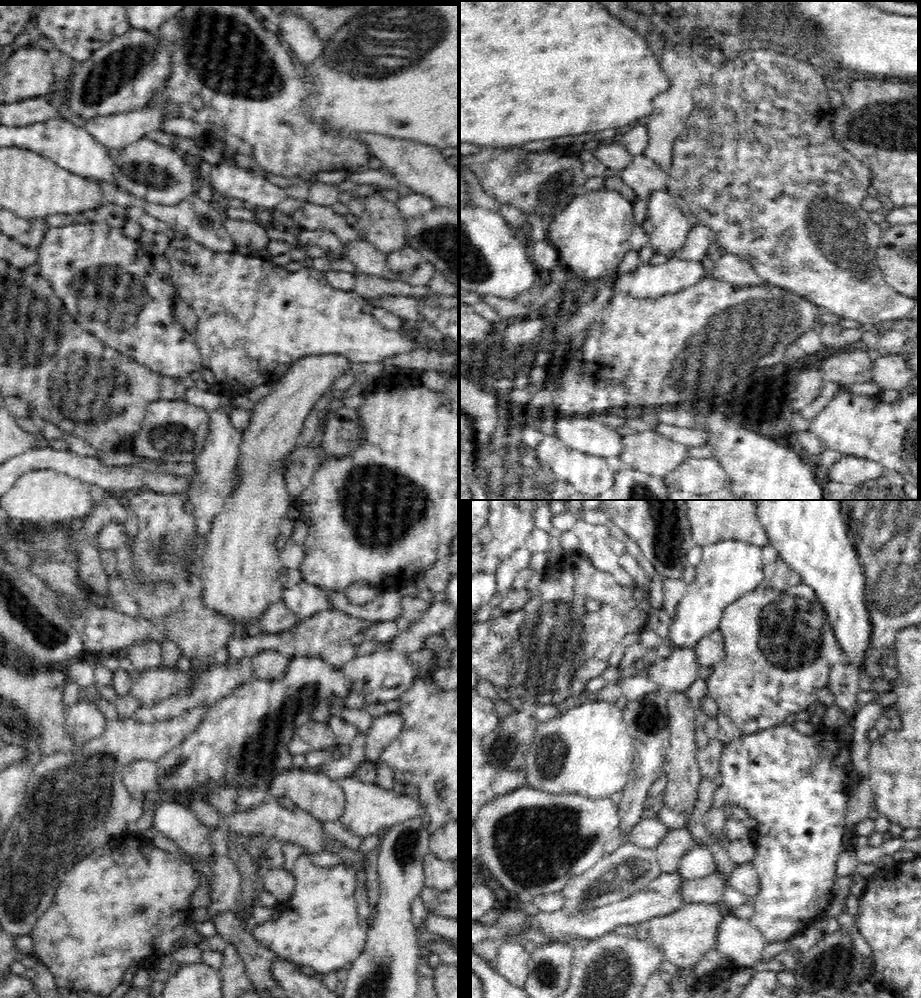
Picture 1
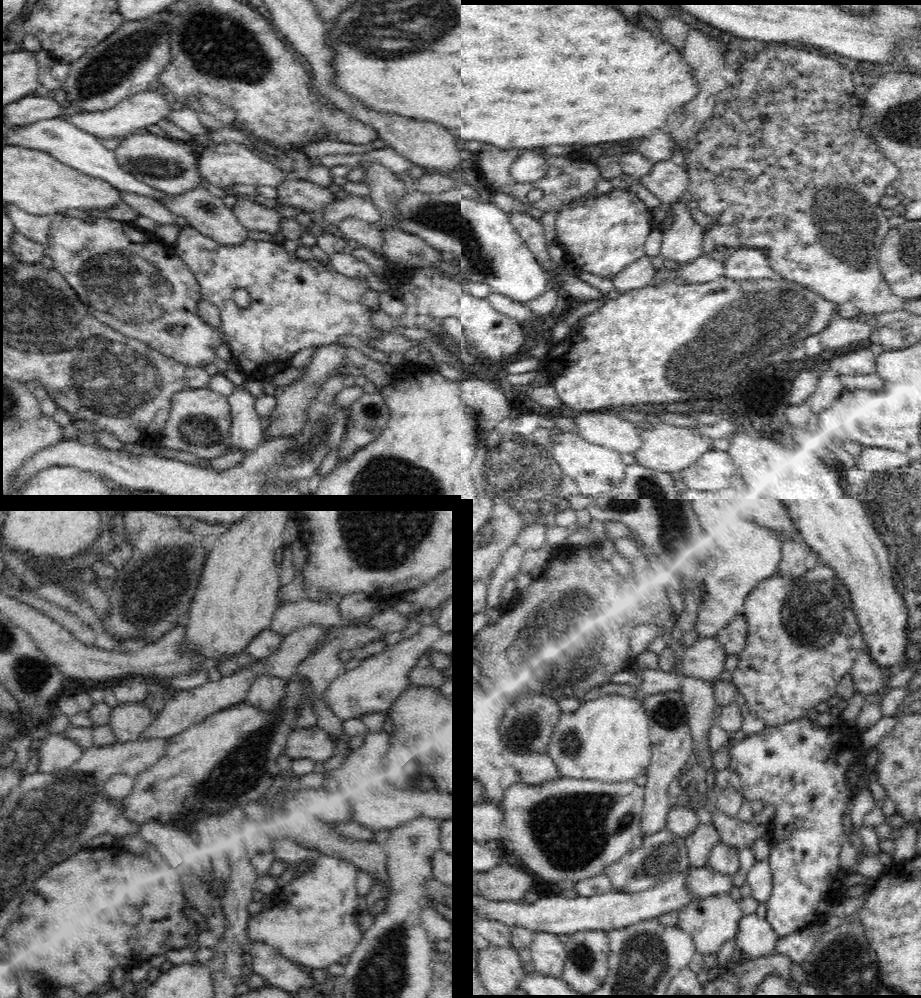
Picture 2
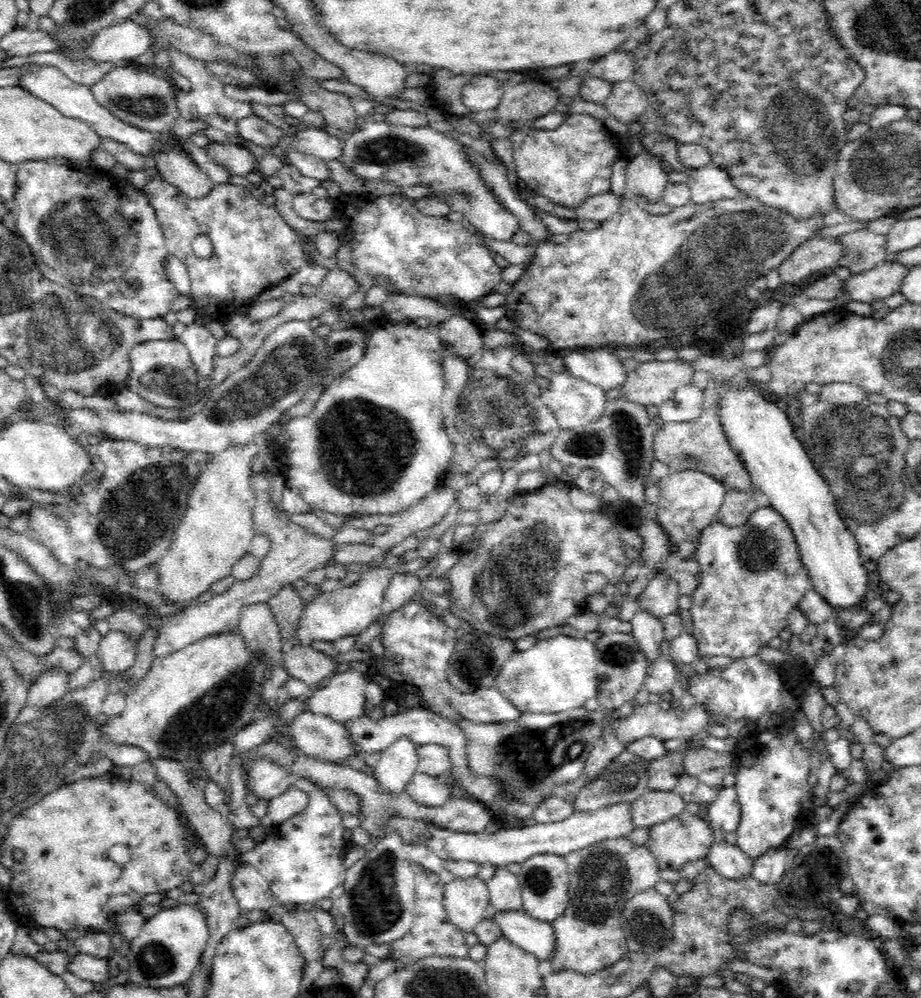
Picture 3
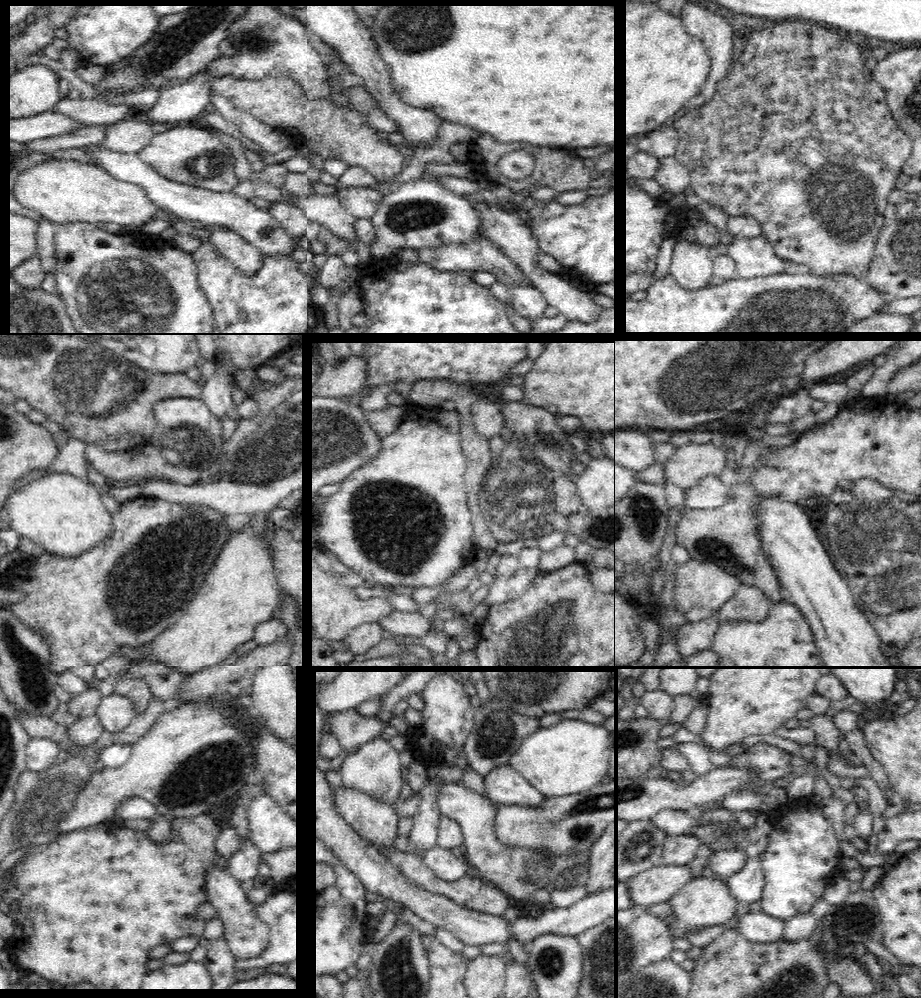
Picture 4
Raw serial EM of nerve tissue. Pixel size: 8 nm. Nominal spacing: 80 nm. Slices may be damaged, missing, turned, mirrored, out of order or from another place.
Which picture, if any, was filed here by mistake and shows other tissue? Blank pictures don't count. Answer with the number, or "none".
none

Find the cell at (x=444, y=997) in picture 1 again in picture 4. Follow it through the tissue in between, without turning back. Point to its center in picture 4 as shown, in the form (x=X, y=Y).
(x=485, y=977)

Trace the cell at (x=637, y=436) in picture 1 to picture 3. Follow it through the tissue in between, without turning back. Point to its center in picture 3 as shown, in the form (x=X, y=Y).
(x=653, y=383)

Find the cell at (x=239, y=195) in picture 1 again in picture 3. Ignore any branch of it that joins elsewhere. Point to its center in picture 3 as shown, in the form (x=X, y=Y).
(x=208, y=98)

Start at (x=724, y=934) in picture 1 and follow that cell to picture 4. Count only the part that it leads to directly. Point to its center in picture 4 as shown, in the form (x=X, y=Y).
(x=755, y=926)

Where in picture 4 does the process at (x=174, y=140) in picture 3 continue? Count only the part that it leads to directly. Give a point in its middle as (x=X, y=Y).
(x=246, y=258)

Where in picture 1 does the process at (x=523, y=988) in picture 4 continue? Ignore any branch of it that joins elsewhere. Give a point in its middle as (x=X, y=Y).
(x=512, y=962)

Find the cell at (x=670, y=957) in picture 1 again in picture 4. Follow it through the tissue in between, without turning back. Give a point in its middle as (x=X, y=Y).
(x=703, y=904)

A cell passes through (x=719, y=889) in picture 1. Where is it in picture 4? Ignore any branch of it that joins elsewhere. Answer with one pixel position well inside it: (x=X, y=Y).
(x=661, y=882)

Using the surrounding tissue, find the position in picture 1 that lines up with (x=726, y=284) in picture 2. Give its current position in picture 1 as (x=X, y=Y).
(x=718, y=288)

